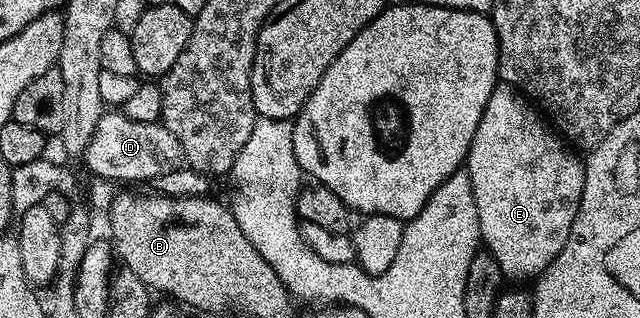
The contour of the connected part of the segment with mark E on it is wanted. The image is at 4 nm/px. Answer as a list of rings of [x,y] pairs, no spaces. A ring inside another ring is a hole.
[[[503,81],[497,82],[495,89],[490,93],[490,101],[486,101],[486,109],[482,113],[482,121],[478,121],[478,129],[474,133],[474,141],[470,145],[466,160],[466,170],[472,182],[473,199],[475,205],[477,205],[478,225],[480,226],[480,238],[483,246],[486,248],[488,254],[494,257],[494,261],[498,261],[500,272],[509,280],[516,279],[512,281],[524,281],[520,279],[535,280],[550,265],[550,261],[554,261],[554,257],[558,253],[562,253],[562,245],[566,245],[566,237],[570,237],[570,229],[574,225],[574,217],[578,213],[580,202],[582,201],[584,163],[581,156],[579,159],[576,156],[579,154],[545,122],[542,115],[542,120],[540,120],[539,114],[541,115],[541,112],[525,98],[519,89],[511,87]]]

